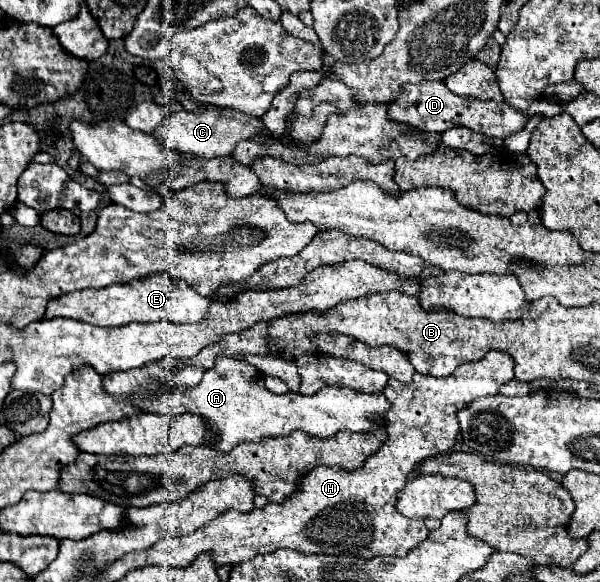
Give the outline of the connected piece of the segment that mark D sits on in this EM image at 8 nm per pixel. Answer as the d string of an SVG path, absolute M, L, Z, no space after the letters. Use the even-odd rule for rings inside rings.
M427 80L425 84L405 84L405 88L401 88L401 96L397 96L397 100L393 100L389 104L389 118L391 120L419 128L423 132L439 132L441 134L453 126L465 126L465 128L471 128L473 132L485 134L489 138L501 138L501 140L505 140L511 134L521 132L525 128L529 116L533 116L533 114L555 116L561 112L563 112L561 106L553 104L553 100L537 100L533 104L533 108L529 108L527 112L511 108L505 102L495 104L493 100L487 100L487 102L465 100L465 98L453 94L445 86L445 82L441 82L441 80Z

